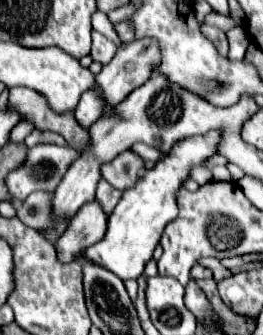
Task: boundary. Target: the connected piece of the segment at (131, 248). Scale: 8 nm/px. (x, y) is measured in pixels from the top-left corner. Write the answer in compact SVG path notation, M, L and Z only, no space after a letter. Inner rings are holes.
M208 133L204 137L188 137L178 141L172 151L160 159L154 169L146 171L138 183L124 191L120 203L114 207L112 215L108 217L108 229L102 241L86 249L88 261L96 265L104 265L104 269L116 273L122 281L138 279L144 273L144 265L152 259L156 245L160 243L164 227L178 215L176 207L176 191L184 179L188 179L188 171L192 165L202 165L202 161L216 153L218 133Z

